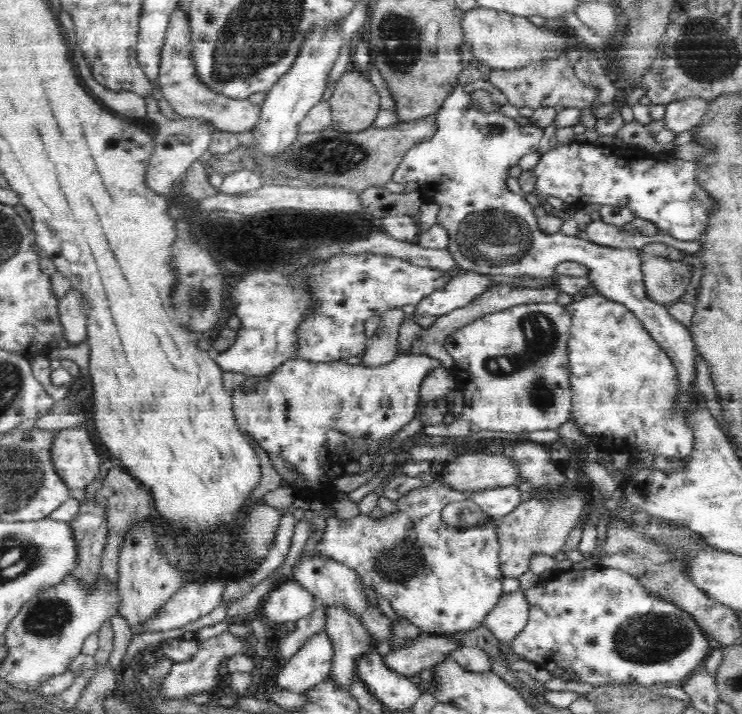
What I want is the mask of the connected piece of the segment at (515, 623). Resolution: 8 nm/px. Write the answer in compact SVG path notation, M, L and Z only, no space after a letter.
M521 590L503 594L488 614L484 615L481 625L499 644L508 644L524 628L527 614Z

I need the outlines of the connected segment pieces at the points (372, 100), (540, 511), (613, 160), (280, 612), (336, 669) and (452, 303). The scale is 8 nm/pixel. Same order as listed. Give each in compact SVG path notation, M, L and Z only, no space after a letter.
M345 72L328 101L334 113L333 129L344 134L366 132L381 112L380 95L368 76L358 72Z
M579 488L576 490L576 496L568 496L562 500L537 500L532 497L527 502L521 502L515 512L505 518L498 532L500 544L497 569L503 578L518 579L522 574L528 573L528 563L535 552L552 556L560 551L567 534L575 528L576 522L582 516L582 508Z
M591 143L567 144L556 147L541 155L538 164L533 169L535 176L534 193L542 200L556 198L566 204L591 202L598 206L620 206L630 210L638 220L648 222L658 228L658 233L672 238L676 242L705 242L710 222L718 208L718 199L700 183L700 161L681 159L670 154L653 153L639 148L628 149L612 145L597 145Z
M288 580L274 586L260 604L259 612L272 622L296 622L312 612L316 600L298 581Z
M337 608L330 609L330 620L325 633L332 643L331 667L327 680L335 690L352 694L352 684L357 676L354 672L355 660L368 650L374 649L374 644L364 629Z
M462 270L450 279L448 285L444 286L442 290L438 290L439 292L421 301L416 306L415 316L440 317L444 314L451 314L456 310L464 309L466 306L476 303L496 286L501 286L501 284L496 284L494 276Z

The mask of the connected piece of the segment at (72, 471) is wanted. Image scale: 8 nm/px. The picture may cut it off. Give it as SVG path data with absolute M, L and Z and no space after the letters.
M79 427L62 429L53 436L49 461L66 488L85 489L99 474L97 444L91 430Z

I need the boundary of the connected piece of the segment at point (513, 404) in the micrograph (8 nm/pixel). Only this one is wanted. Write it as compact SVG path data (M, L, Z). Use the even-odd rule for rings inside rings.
M524 302L494 314L486 314L452 334L446 344L455 360L456 370L466 379L462 382L463 408L450 424L432 426L426 434L436 438L468 438L476 432L514 432L528 434L535 430L556 429L570 420L572 408L571 371L568 366L570 316L557 303Z

